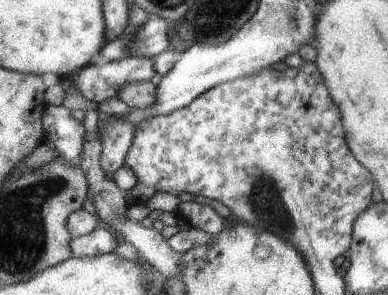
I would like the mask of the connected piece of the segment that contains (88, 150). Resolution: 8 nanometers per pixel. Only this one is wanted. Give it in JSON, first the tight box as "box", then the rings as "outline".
{"box":[81,104,182,278],"outline":[[[91,104],[91,107],[85,111],[85,125],[88,128],[88,144],[85,145],[85,151],[82,152],[81,166],[85,169],[86,175],[89,178],[90,195],[96,208],[98,208],[98,217],[102,224],[110,227],[123,241],[128,241],[133,245],[138,255],[142,259],[146,259],[148,264],[156,268],[165,278],[181,278],[182,254],[177,252],[168,241],[166,233],[156,231],[154,228],[144,227],[141,222],[133,220],[129,216],[130,199],[128,193],[114,182],[114,180],[106,177],[106,172],[102,169],[101,157],[103,154],[103,141],[101,138],[99,121],[100,111]]]}

